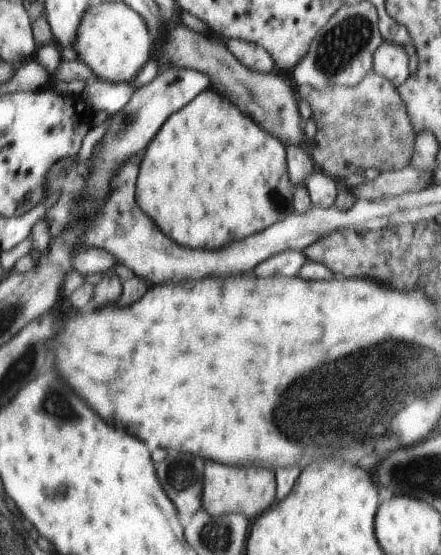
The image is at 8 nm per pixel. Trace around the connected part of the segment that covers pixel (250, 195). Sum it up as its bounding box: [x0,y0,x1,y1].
[138,88,294,250]

